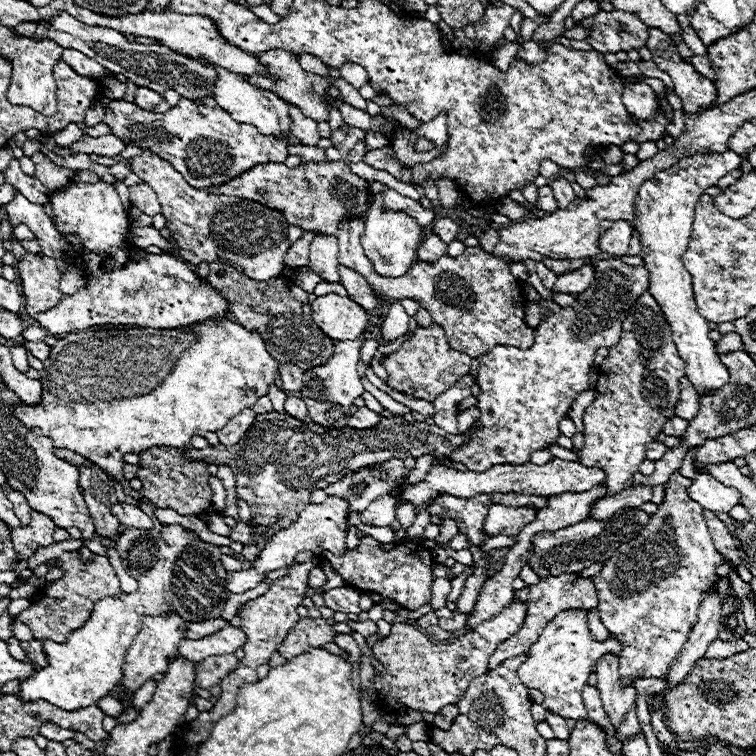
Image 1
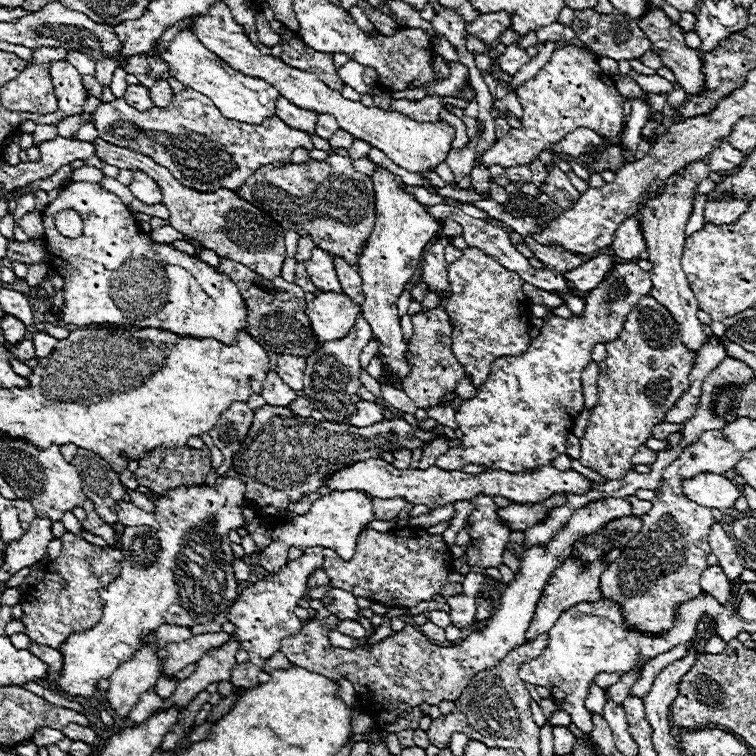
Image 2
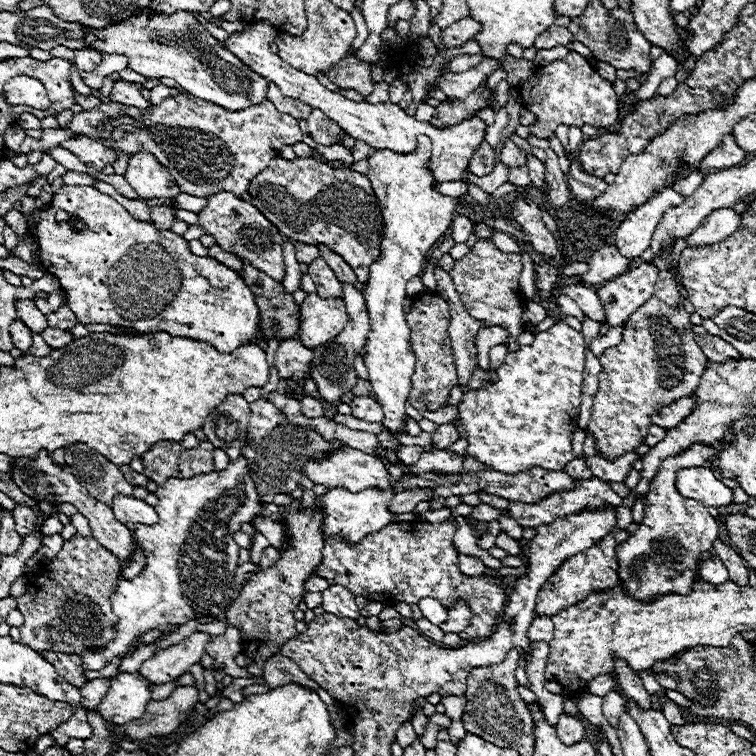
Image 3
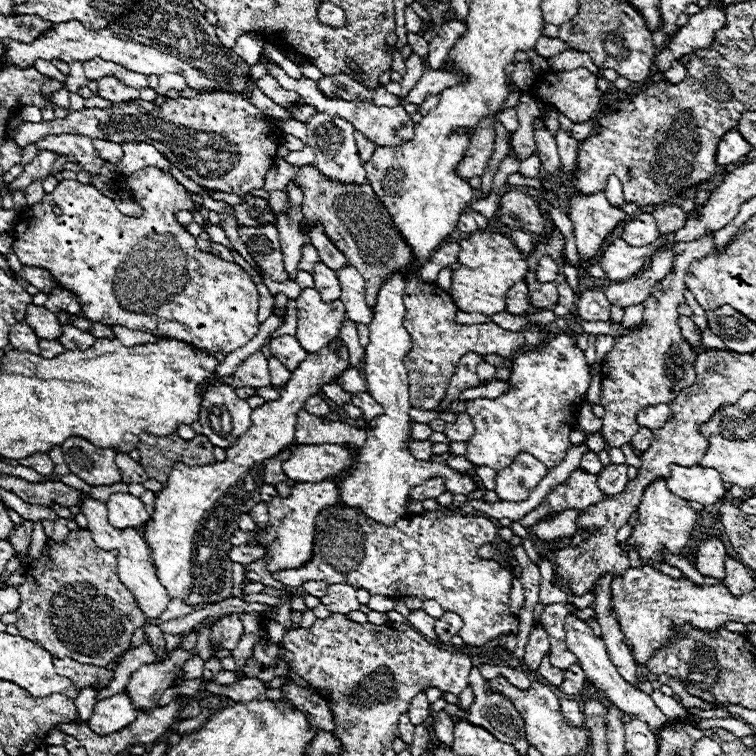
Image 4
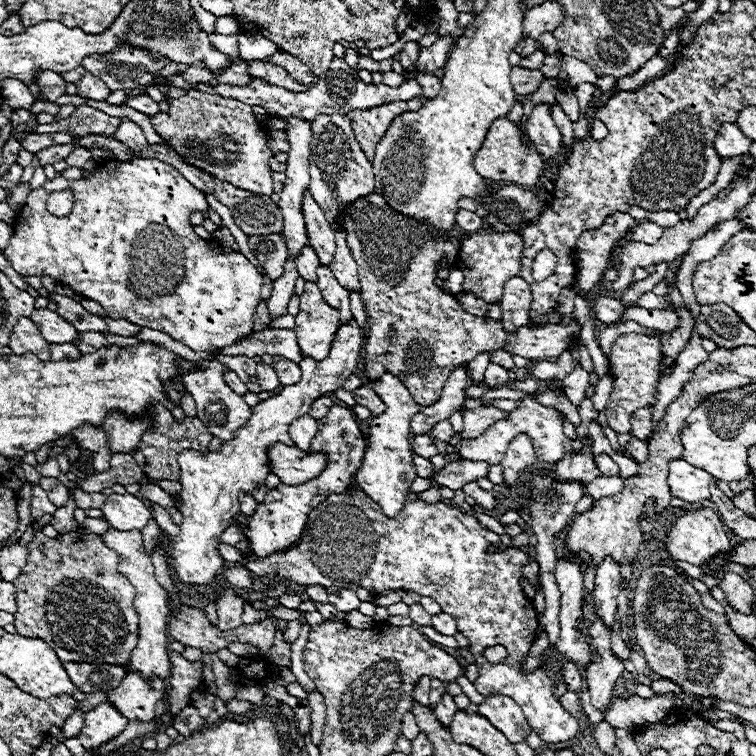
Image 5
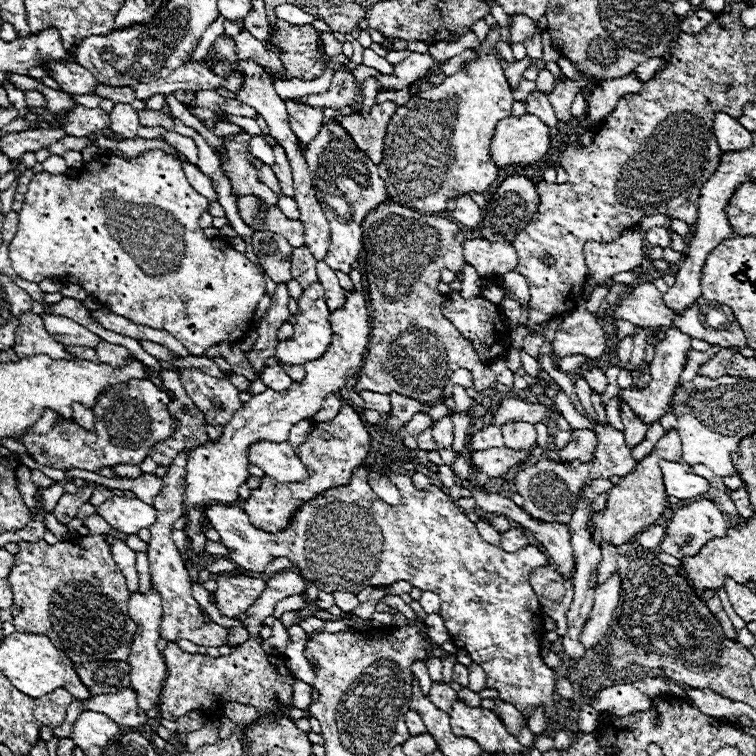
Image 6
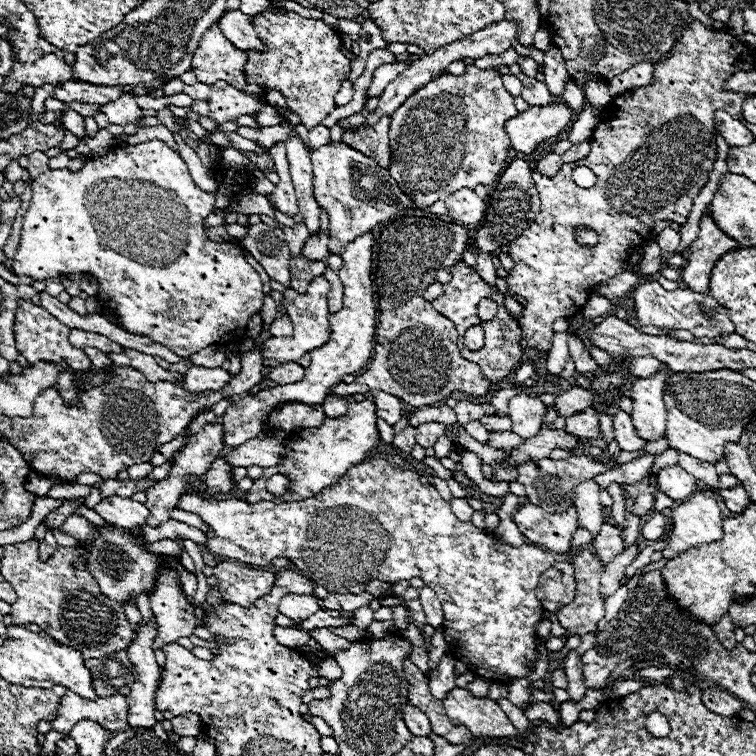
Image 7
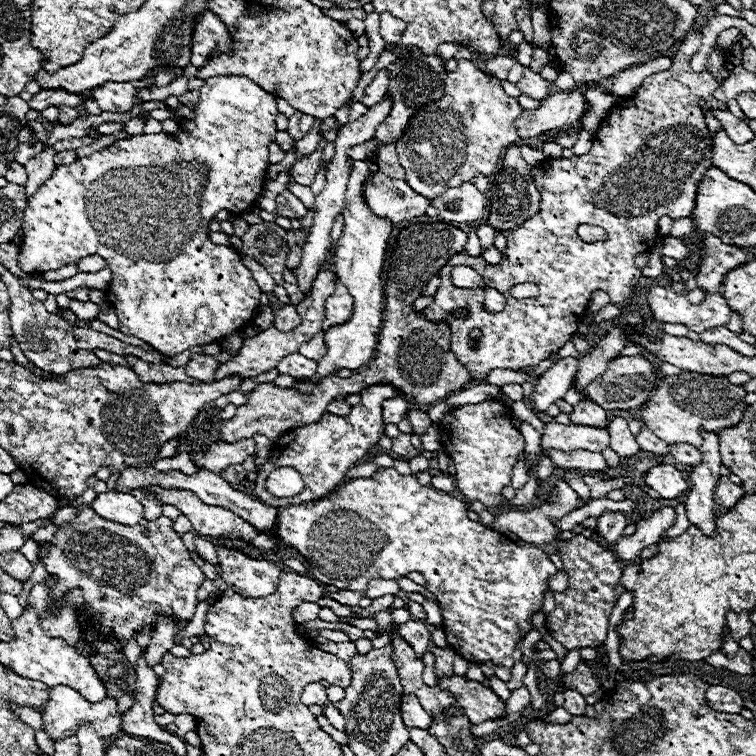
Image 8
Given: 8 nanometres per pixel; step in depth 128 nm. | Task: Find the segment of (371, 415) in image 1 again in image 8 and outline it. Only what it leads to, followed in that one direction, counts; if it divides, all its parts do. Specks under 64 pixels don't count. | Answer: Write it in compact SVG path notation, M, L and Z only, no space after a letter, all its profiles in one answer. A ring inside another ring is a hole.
M400 396L396 398L388 398L382 402L382 418L384 424L398 424L404 416L404 412L408 412L408 402Z

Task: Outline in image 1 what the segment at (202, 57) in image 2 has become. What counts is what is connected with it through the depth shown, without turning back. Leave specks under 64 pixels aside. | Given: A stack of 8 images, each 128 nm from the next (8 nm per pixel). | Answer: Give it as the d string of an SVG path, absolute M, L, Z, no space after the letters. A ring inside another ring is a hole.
M218 68L218 82L214 88L214 100L218 102L218 106L222 106L236 122L242 124L252 124L256 126L262 134L266 136L280 136L286 138L290 136L290 114L288 114L288 104L284 100L280 100L274 92L268 90L258 90L252 88L250 84L246 84L242 80L242 74L234 74L228 72L224 68Z

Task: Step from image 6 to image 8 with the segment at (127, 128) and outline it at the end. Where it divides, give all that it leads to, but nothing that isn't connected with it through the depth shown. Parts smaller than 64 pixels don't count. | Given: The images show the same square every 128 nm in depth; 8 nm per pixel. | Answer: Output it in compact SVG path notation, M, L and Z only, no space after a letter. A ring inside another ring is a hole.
M108 82L106 86L98 86L92 90L92 98L98 102L102 112L126 114L136 102L138 90L130 82Z

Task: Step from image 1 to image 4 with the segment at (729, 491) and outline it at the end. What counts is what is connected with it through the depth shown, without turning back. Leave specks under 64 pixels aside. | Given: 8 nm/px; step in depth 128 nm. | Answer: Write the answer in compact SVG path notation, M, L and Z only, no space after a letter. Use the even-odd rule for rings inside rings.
M674 466L668 478L668 490L702 506L716 504L728 494L718 472L702 466Z

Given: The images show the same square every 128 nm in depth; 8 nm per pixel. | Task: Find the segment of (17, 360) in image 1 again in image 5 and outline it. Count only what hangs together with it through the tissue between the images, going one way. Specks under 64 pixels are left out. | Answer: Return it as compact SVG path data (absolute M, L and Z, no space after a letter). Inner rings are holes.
M50 344L50 356L52 360L58 360L58 358L76 358L78 354L82 354L80 350L76 350L72 344Z

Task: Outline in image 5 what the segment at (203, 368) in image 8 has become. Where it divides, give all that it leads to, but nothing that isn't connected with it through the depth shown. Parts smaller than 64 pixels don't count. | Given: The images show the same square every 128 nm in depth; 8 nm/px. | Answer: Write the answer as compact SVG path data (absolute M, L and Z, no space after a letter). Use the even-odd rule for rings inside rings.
M210 360L208 368L204 372L192 372L182 378L184 388L192 394L196 402L196 412L202 424L208 428L212 436L216 436L220 442L230 442L234 438L234 432L242 428L250 418L250 406L244 402L240 394L236 394L226 382L224 382L224 370L226 366L218 360Z

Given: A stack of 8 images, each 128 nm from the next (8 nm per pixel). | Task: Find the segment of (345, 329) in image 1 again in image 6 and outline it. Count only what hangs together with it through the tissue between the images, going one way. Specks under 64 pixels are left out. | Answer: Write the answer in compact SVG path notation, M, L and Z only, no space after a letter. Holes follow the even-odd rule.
M314 282L310 284L304 294L298 300L300 306L300 314L296 316L296 326L294 326L294 338L290 338L290 342L280 342L276 346L276 358L284 364L304 364L308 360L316 360L320 358L330 342L332 342L332 326L330 326L330 310L324 302L324 288Z

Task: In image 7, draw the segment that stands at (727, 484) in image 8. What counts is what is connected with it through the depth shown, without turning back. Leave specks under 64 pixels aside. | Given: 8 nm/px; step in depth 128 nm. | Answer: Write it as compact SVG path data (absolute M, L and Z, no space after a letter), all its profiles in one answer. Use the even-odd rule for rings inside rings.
M734 486L730 490L720 490L720 496L724 498L728 510L736 512L736 514L742 514L742 510L746 510L750 506L750 500L748 500L748 494L742 486Z

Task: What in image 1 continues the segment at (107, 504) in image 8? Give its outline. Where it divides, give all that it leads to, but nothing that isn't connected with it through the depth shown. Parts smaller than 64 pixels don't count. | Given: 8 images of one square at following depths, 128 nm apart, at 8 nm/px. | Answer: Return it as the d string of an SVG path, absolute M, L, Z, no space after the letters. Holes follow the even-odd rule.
M118 502L112 506L112 512L120 520L120 524L124 524L128 528L136 528L136 530L152 530L154 528L154 522L150 520L150 516L146 516L138 506Z

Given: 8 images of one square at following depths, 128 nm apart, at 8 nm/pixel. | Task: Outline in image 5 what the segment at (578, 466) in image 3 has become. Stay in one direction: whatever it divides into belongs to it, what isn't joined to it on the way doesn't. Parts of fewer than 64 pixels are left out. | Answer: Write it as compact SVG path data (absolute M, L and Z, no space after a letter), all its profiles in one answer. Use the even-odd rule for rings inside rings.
M598 454L596 456L596 466L602 474L608 474L608 472L614 472L618 474L618 464L608 456L608 454Z

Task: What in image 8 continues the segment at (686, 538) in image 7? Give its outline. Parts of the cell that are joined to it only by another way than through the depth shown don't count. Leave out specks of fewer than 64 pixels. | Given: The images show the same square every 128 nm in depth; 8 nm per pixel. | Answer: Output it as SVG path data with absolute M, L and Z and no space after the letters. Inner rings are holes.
M702 434L704 444L702 464L690 470L690 492L686 498L686 516L688 522L700 528L702 534L714 534L716 524L716 502L714 502L714 488L720 480L720 452L718 452L718 436L716 434Z

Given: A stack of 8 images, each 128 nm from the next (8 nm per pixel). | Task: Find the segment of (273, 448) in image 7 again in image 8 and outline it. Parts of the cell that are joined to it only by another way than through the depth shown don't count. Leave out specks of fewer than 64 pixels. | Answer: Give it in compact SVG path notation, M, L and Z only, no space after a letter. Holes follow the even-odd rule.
M252 438L238 440L234 444L226 442L214 442L210 446L204 446L200 450L192 450L192 460L204 470L220 472L230 464L242 464L248 456L258 456L256 442Z

